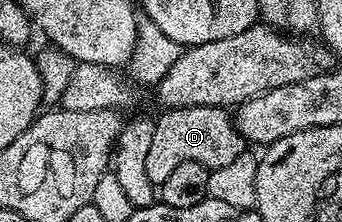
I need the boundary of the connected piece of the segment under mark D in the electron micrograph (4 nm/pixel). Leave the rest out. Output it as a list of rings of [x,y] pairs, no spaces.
[[[185,106],[184,108],[166,108],[161,111],[162,115],[157,115],[154,131],[152,132],[152,144],[148,147],[148,160],[146,166],[148,167],[148,180],[152,180],[155,184],[160,184],[166,177],[172,173],[173,169],[179,164],[184,164],[184,160],[196,160],[196,164],[204,164],[209,171],[214,171],[224,164],[228,164],[241,154],[247,153],[248,143],[245,138],[240,136],[240,132],[234,126],[234,119],[229,113],[221,106]]]

